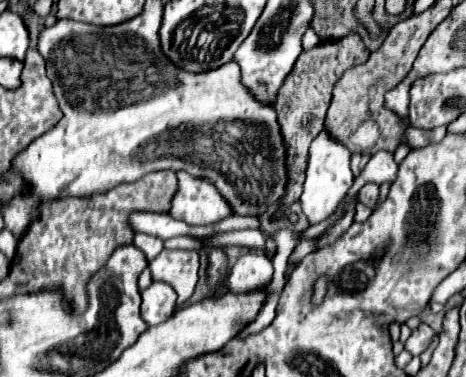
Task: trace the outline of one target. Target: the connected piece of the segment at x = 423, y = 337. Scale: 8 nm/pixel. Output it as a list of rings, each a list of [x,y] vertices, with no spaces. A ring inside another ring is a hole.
[[[420,324],[416,330],[412,330],[410,338],[406,340],[404,348],[412,354],[412,356],[420,356],[424,350],[428,350],[428,346],[432,344],[434,338],[434,330],[428,324]]]

